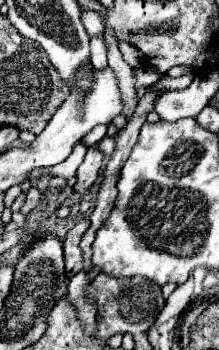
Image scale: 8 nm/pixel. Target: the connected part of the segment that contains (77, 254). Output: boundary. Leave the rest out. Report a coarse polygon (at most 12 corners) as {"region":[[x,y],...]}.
{"region":[[82,218],[66,234],[64,262],[68,278],[82,270],[82,234],[90,226]]}

